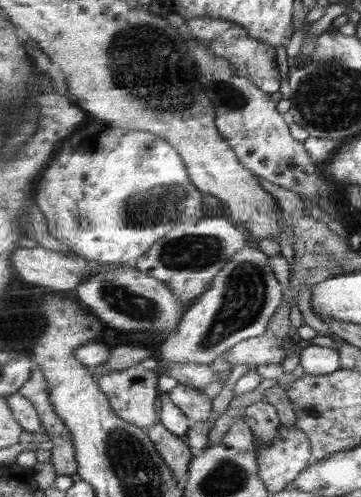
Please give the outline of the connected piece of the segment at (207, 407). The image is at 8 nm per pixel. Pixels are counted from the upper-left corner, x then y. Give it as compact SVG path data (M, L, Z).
M179 383L168 396L192 420L192 423L206 423L206 420L212 417L214 408L212 399L199 389Z

